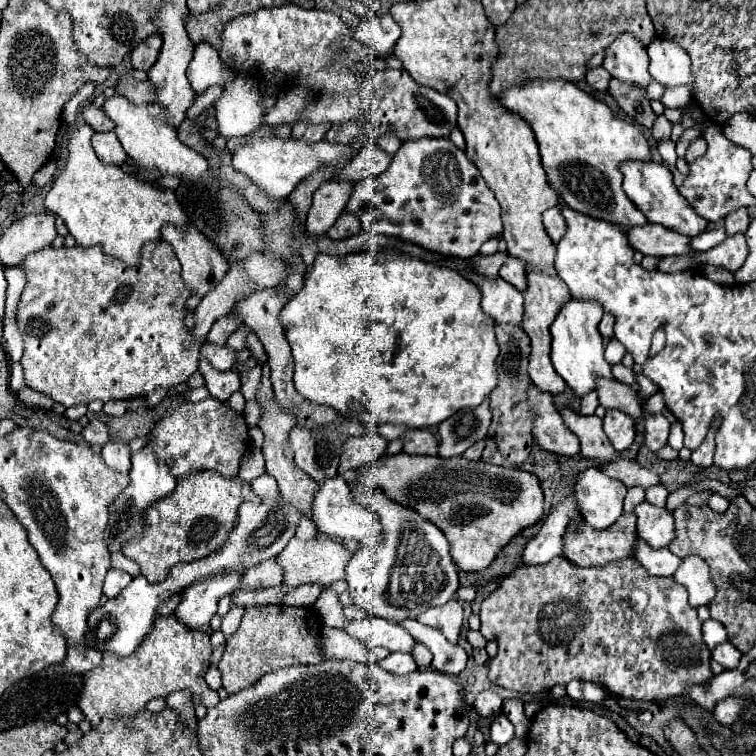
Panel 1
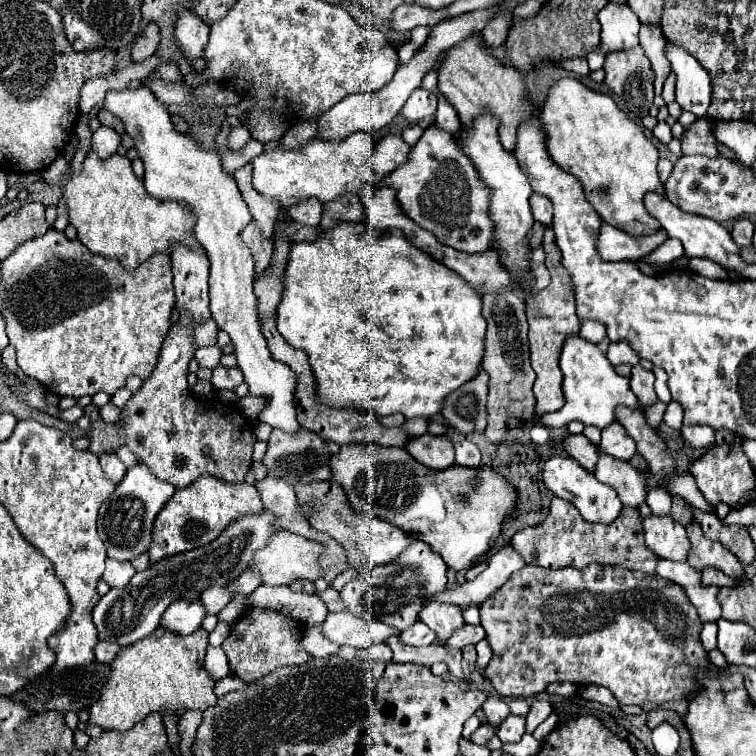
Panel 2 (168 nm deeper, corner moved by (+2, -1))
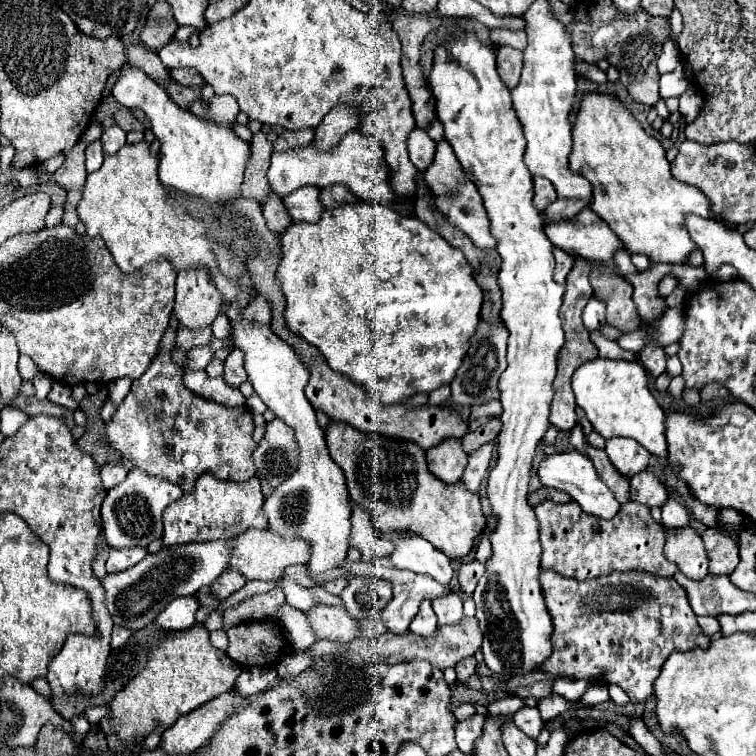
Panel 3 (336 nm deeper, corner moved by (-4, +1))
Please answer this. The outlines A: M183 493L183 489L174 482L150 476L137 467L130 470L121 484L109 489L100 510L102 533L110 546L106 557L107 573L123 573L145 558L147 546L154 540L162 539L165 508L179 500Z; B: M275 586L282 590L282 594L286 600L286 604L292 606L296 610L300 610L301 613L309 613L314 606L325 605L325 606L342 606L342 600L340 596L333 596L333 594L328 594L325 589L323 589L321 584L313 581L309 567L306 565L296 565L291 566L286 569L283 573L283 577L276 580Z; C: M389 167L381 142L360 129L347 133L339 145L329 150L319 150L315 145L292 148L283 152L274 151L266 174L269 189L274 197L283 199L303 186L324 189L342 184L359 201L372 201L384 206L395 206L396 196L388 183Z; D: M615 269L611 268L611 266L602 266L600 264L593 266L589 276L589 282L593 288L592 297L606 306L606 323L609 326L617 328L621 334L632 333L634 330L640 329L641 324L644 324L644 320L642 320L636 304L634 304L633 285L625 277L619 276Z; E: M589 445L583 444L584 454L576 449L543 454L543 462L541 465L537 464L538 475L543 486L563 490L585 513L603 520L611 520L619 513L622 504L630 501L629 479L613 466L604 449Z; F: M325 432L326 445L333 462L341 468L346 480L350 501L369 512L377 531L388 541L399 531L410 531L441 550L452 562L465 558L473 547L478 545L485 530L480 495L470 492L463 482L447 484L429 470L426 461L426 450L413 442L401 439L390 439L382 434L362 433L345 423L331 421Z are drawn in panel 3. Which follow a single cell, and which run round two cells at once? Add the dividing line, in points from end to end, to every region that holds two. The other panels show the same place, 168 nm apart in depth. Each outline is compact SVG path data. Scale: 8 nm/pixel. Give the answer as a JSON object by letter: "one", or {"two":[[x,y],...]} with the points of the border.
{"A":{"two":[[110,547],[124,548],[138,545],[146,549]]},"B":{"two":[[283,577],[289,577],[306,587],[317,584]]},"C":"one","D":"one","E":{"two":[[584,454],[590,459],[600,479],[621,505]]},"F":"one"}

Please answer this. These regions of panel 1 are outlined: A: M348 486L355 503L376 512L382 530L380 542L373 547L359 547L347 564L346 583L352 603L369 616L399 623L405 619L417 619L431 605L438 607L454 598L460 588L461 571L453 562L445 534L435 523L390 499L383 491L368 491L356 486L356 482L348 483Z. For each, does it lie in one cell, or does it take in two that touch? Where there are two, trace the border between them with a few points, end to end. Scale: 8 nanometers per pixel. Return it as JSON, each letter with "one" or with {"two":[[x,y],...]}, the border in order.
{"A":"one"}

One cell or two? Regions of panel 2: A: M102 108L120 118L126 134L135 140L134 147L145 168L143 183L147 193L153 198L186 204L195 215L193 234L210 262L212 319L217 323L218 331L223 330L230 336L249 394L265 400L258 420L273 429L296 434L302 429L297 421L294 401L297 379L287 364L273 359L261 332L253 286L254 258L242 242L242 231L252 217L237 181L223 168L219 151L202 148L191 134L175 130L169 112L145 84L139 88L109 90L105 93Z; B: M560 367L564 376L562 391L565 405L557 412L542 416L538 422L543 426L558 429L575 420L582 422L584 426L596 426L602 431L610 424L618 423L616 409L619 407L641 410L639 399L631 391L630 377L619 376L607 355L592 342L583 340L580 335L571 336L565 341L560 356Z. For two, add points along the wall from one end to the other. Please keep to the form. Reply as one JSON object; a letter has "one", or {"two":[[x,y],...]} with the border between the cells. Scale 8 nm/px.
{"A":"one","B":"one"}

